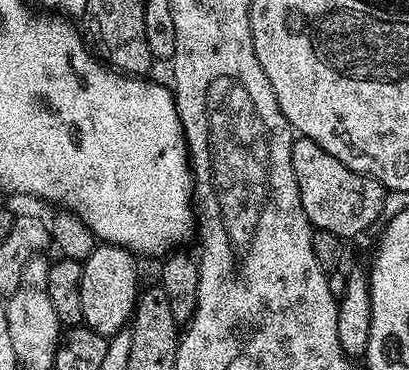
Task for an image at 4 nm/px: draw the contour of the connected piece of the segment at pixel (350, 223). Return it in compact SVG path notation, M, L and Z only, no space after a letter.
M298 137L295 140L292 147L292 171L296 171L304 215L308 215L314 229L332 231L332 235L349 239L364 232L374 220L383 216L387 189L376 179L344 167L340 159L328 155L328 151L312 143L312 139Z

